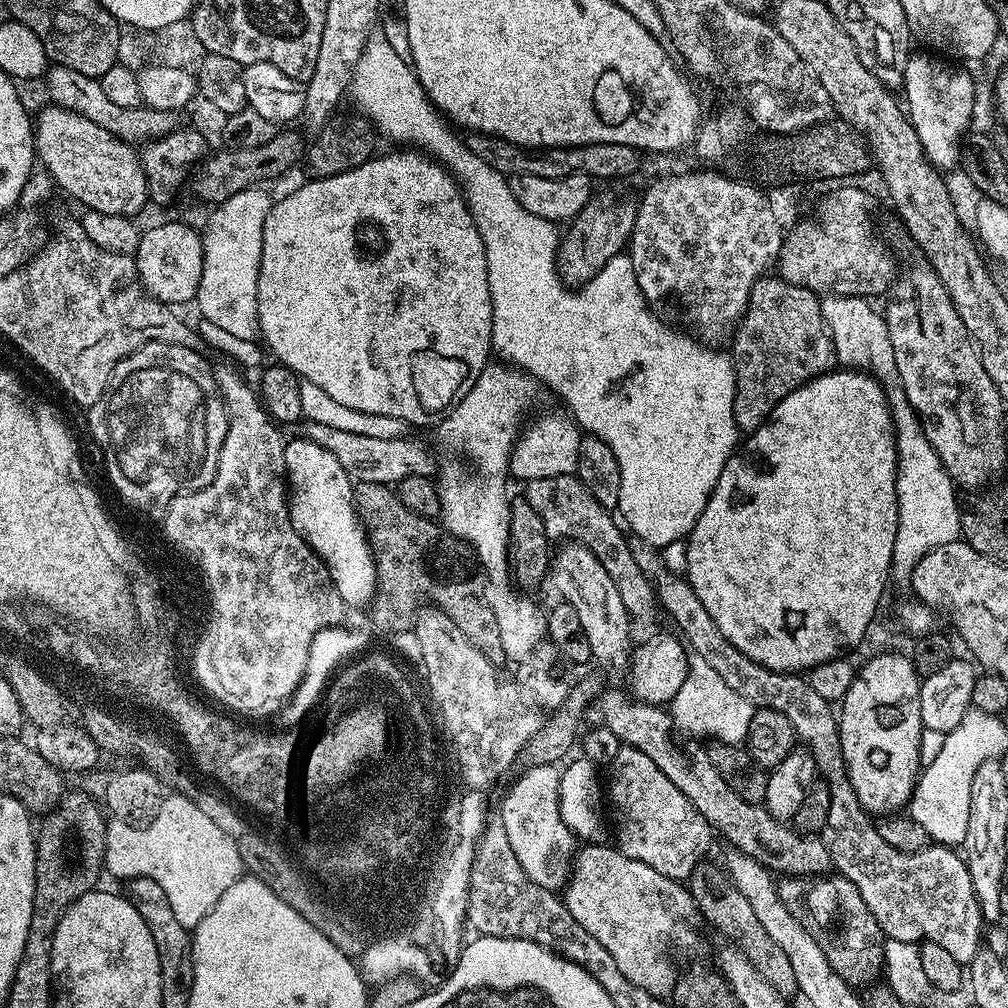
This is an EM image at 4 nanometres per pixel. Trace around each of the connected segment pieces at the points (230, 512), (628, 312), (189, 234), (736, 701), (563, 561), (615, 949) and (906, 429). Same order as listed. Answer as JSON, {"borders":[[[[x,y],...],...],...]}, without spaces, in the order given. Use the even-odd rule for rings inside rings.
{"borders":[[[[217,367],[214,372],[216,385],[224,396],[224,404],[228,408],[228,430],[222,446],[222,454],[218,458],[218,474],[214,478],[214,482],[210,482],[208,491],[197,493],[195,490],[190,490],[188,499],[177,501],[178,510],[174,514],[174,520],[176,534],[180,537],[181,544],[184,544],[185,548],[192,550],[193,555],[200,560],[200,564],[203,564],[204,574],[207,575],[208,584],[211,585],[213,598],[209,611],[212,613],[208,616],[208,632],[201,634],[200,641],[197,642],[196,649],[192,652],[192,672],[196,675],[197,682],[204,687],[205,694],[213,696],[216,700],[221,700],[229,708],[227,710],[229,713],[238,714],[236,712],[241,712],[244,716],[270,716],[272,718],[277,715],[284,703],[294,694],[298,684],[302,682],[303,674],[306,670],[307,655],[310,654],[311,640],[321,628],[334,628],[343,625],[345,623],[344,612],[346,613],[346,605],[330,578],[328,567],[320,561],[319,554],[300,537],[298,530],[294,530],[292,525],[292,519],[288,513],[288,497],[284,477],[286,436],[279,432],[281,429],[277,427],[272,417],[269,416],[267,407],[262,406],[262,400],[257,389],[253,385],[251,388],[235,372],[237,369],[232,368]]],[[[379,34],[369,36],[366,46],[362,50],[362,58],[358,58],[358,62],[352,71],[350,100],[352,96],[353,102],[356,103],[355,111],[361,116],[367,116],[368,121],[372,123],[373,128],[381,137],[389,136],[390,139],[404,144],[400,146],[411,146],[413,149],[423,150],[427,155],[434,158],[435,163],[443,164],[452,173],[457,185],[462,189],[464,202],[468,205],[472,215],[472,226],[478,230],[480,245],[486,250],[491,351],[495,355],[497,352],[500,355],[497,357],[501,361],[507,362],[511,367],[519,368],[522,372],[527,372],[533,380],[539,382],[543,387],[545,384],[554,395],[561,396],[564,399],[565,406],[572,411],[570,413],[571,419],[587,435],[597,436],[599,440],[610,446],[610,450],[614,450],[614,458],[618,458],[618,470],[622,474],[622,486],[618,494],[618,516],[626,525],[627,531],[635,539],[641,540],[644,544],[650,544],[657,550],[664,550],[667,544],[676,544],[679,540],[681,543],[698,522],[702,510],[706,510],[706,502],[710,498],[726,462],[734,455],[735,448],[732,447],[736,444],[738,429],[734,422],[736,372],[732,369],[731,355],[727,351],[716,352],[720,350],[701,342],[695,335],[685,334],[683,331],[669,326],[653,309],[649,308],[648,302],[640,293],[640,287],[634,278],[631,255],[621,254],[610,258],[610,262],[606,262],[606,266],[602,266],[602,270],[598,270],[598,274],[594,274],[594,278],[590,278],[575,290],[565,284],[556,272],[556,250],[560,246],[561,238],[561,233],[556,232],[557,225],[546,218],[538,218],[538,214],[530,214],[530,210],[526,210],[522,206],[522,202],[518,202],[518,198],[514,198],[509,177],[503,176],[498,170],[494,170],[494,166],[489,166],[487,162],[482,162],[482,158],[478,158],[478,154],[474,154],[468,149],[467,143],[463,139],[458,140],[452,134],[453,129],[445,123],[441,113],[436,111],[432,101],[424,93],[424,87],[420,85],[420,80],[416,76],[416,69],[405,59],[402,52],[401,56],[399,50],[386,37],[379,36]]],[[[156,224],[141,235],[134,259],[140,283],[148,295],[169,306],[195,301],[204,266],[204,241],[197,229],[195,232],[188,224]]],[[[689,651],[688,660],[689,672],[686,674],[686,680],[670,703],[673,725],[681,733],[684,731],[692,736],[709,736],[708,740],[712,742],[743,745],[748,738],[753,704],[746,702],[742,694],[734,694],[734,690],[726,686],[726,681],[706,663],[706,658],[702,658],[702,654]]],[[[575,542],[565,543],[557,547],[550,560],[550,584],[556,587],[561,601],[574,610],[578,610],[578,618],[582,622],[582,630],[586,630],[586,639],[590,641],[592,660],[604,668],[627,669],[634,651],[632,642],[633,621],[622,602],[622,594],[618,590],[616,580],[610,578],[606,566],[598,562],[598,558],[589,548]]],[[[589,843],[577,851],[572,862],[572,875],[569,876],[562,892],[564,905],[574,914],[574,922],[578,926],[586,926],[610,955],[618,970],[651,996],[668,998],[673,995],[674,985],[678,979],[678,971],[672,960],[664,951],[667,948],[692,948],[696,944],[696,932],[692,923],[698,920],[698,909],[681,881],[666,878],[666,874],[658,874],[654,866],[646,866],[646,862],[638,862],[634,858],[626,858],[619,847],[606,848],[603,843]]],[[[825,295],[820,302],[820,313],[834,342],[836,359],[845,369],[863,370],[884,386],[888,395],[888,409],[896,431],[896,493],[898,494],[898,534],[894,538],[891,579],[907,585],[914,566],[930,550],[961,539],[961,501],[956,501],[957,485],[952,483],[934,448],[922,430],[916,411],[906,398],[894,366],[894,346],[890,346],[890,330],[883,315],[871,308],[863,296]]]]}

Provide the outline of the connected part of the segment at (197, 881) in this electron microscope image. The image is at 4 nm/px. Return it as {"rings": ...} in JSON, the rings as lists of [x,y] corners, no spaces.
{"rings":[[[171,794],[167,799],[167,804],[160,812],[160,818],[155,820],[148,828],[148,831],[135,832],[133,827],[125,828],[123,820],[115,818],[107,821],[106,830],[106,848],[108,849],[108,863],[112,869],[107,875],[112,878],[118,878],[121,882],[127,882],[138,878],[152,878],[166,890],[166,902],[170,902],[170,910],[174,910],[174,918],[182,922],[182,926],[189,930],[195,930],[198,922],[214,910],[218,898],[234,886],[236,880],[245,875],[246,869],[242,858],[238,854],[238,846],[226,830],[219,829],[214,824],[210,816],[207,816],[198,808],[198,806],[189,797],[181,794]]]}

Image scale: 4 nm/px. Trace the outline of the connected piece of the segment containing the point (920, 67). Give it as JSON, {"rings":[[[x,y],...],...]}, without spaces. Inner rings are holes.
{"rings":[[[909,55],[906,62],[902,89],[906,115],[918,134],[918,142],[932,168],[956,168],[960,163],[962,141],[970,128],[968,119],[976,108],[976,88],[966,69],[955,68],[955,63],[939,55],[926,55],[930,56]]]}

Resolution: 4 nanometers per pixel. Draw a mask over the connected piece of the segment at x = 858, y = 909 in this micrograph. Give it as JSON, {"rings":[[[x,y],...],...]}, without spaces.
{"rings":[[[839,874],[818,875],[815,878],[792,878],[788,885],[780,888],[780,897],[786,902],[790,914],[802,922],[802,926],[818,942],[822,954],[826,954],[826,962],[834,966],[834,970],[847,984],[868,986],[881,975],[884,967],[885,934],[878,926],[874,914],[870,914],[870,906],[862,902],[862,894],[858,894],[858,886],[851,884],[845,876]]]}

